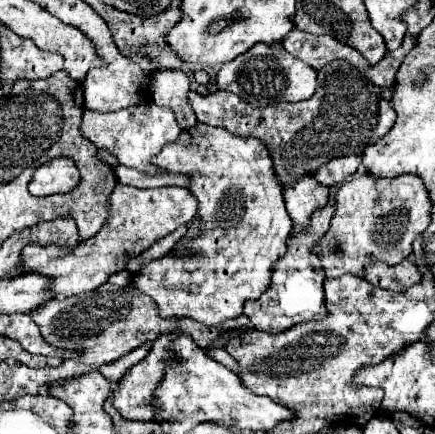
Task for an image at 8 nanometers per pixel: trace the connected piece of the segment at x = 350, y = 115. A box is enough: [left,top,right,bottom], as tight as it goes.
[189,62,395,184]

